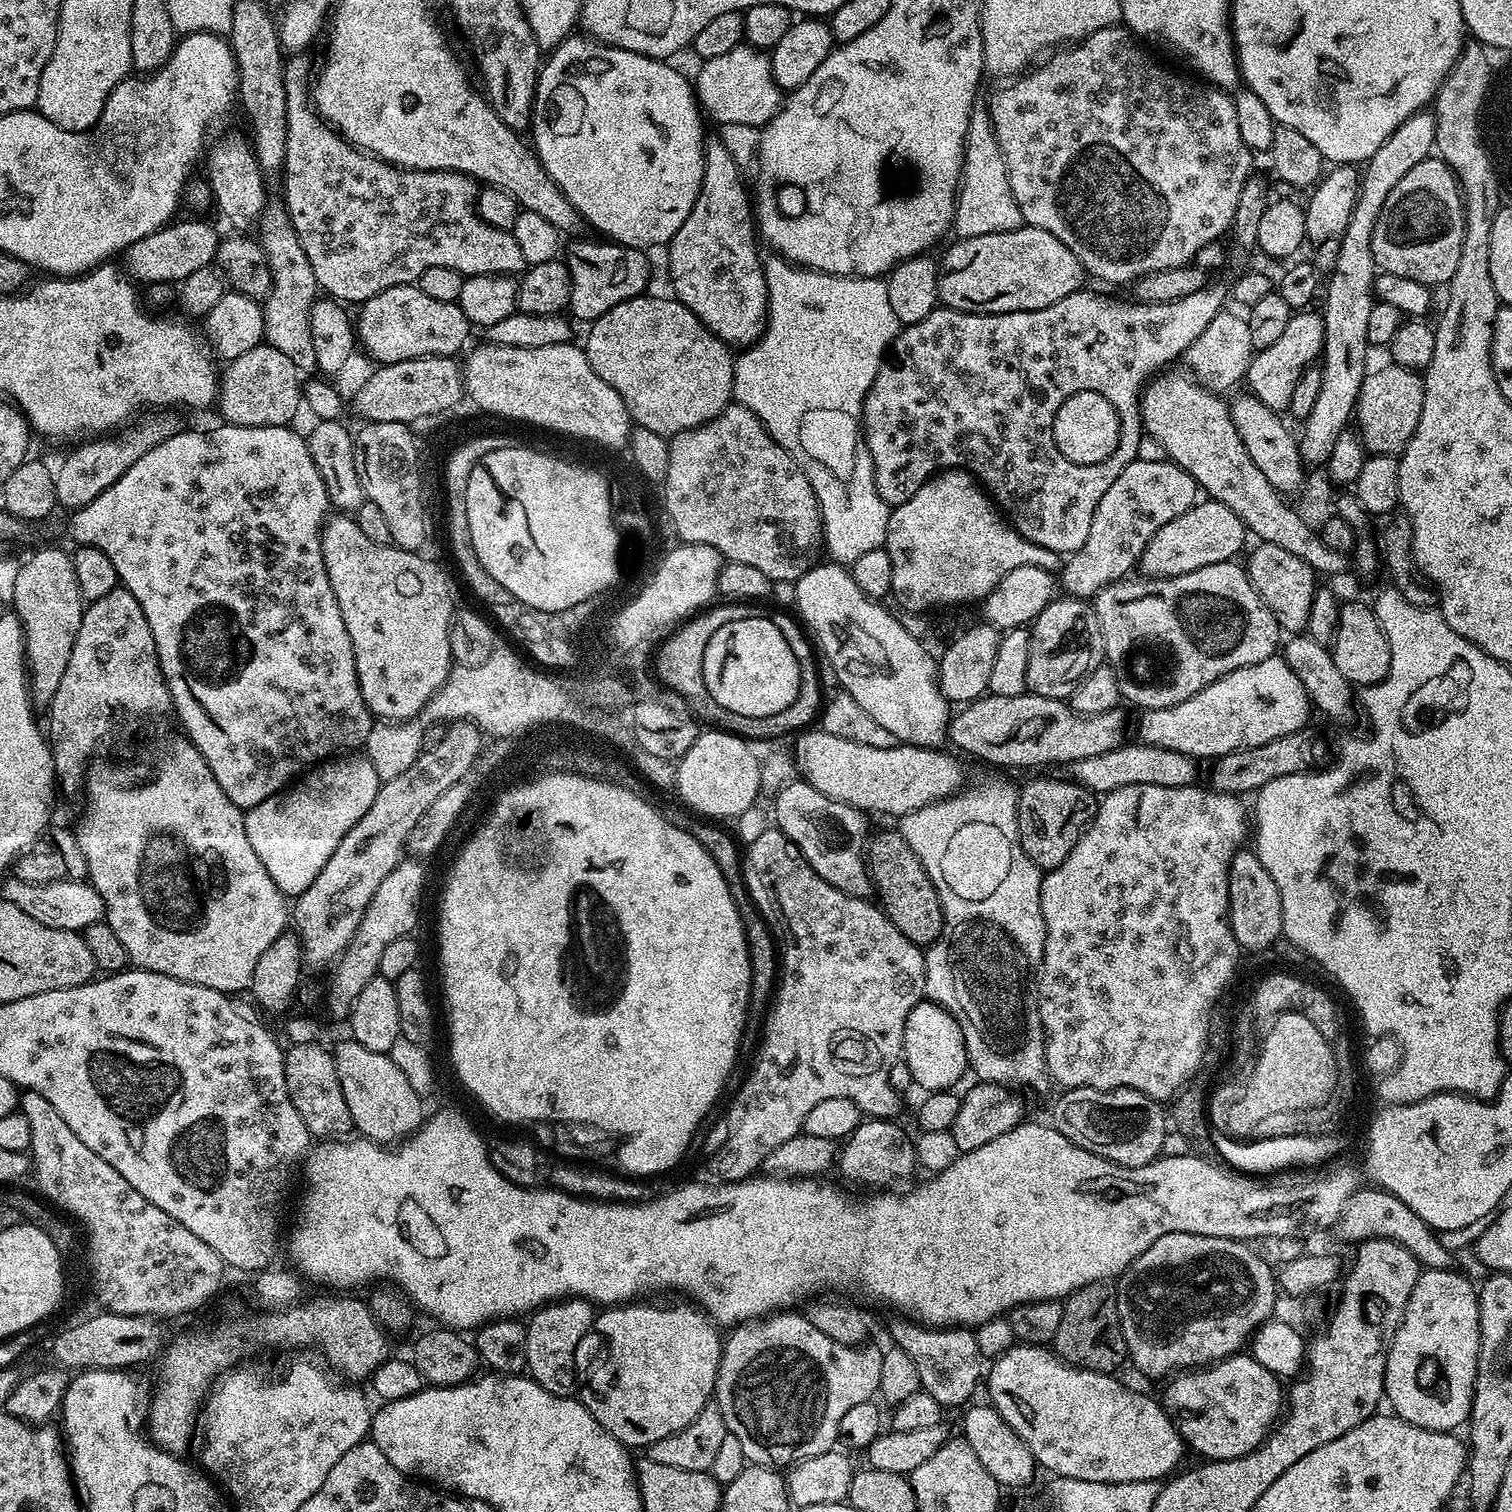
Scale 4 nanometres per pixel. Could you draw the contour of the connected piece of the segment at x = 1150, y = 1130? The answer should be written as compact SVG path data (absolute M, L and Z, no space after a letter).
M1070 1088L1059 1093L1052 1108L1051 1127L1057 1128L1067 1140L1074 1142L1090 1154L1098 1154L1103 1160L1121 1164L1127 1168L1146 1166L1164 1151L1164 1140L1170 1131L1170 1120L1162 1109L1161 1101L1151 1100L1133 1088Z

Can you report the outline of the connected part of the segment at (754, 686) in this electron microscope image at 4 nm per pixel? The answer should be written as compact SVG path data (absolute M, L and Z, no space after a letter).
M764 614L754 618L738 618L714 630L714 638L706 646L702 674L706 674L706 690L718 706L750 718L766 718L778 714L802 694L802 665L794 658L790 642L782 636L774 622Z

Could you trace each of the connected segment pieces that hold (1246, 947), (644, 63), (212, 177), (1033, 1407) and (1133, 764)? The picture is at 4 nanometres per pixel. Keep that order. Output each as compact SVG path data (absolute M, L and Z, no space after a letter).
M1241 850L1230 862L1228 875L1228 921L1232 927L1234 938L1245 953L1260 952L1268 948L1277 939L1281 939L1284 931L1282 922L1282 898L1278 886L1274 886L1274 878L1262 866L1255 851Z
M584 34L567 36L556 48L547 53L546 59L540 65L536 78L536 93L532 99L532 119L530 133L532 132L531 147L536 153L540 165L546 170L553 182L562 190L562 194L574 206L585 225L597 228L601 237L607 238L613 244L624 244L628 248L649 250L655 244L667 245L669 240L678 234L678 226L686 222L690 210L700 193L702 186L702 170L704 169L704 153L706 139L704 140L704 122L701 105L698 103L697 94L691 79L684 77L676 68L671 68L671 63L655 56L643 56L630 50L612 48L609 44L589 38Z
M228 136L225 138L225 140L218 141L217 144L213 146L213 148L211 145L210 151L207 153L206 156L206 164L207 164L207 160L208 160L208 177L206 177L206 183L208 185L208 188L211 189L212 191L212 197L214 199L214 208L217 208L217 210L220 211L221 214L224 215L225 218L228 219L229 222L232 223L234 227L236 227L233 229L235 229L237 233L240 234L251 233L253 229L255 229L257 225L259 225L260 218L261 216L263 216L264 209L270 200L270 197L268 197L267 194L264 193L264 180L266 180L266 176L265 173L260 171L260 164L258 161L256 161L256 154L251 143L249 143L249 141L245 139L245 137L243 140L243 138L240 136Z
M1023 1342L1013 1344L1010 1350L995 1357L991 1364L992 1369L989 1372L987 1369L986 1372L986 1388L988 1384L989 1396L987 1399L992 1407L998 1410L998 1414L1002 1414L1006 1426L1010 1426L1010 1430L1014 1430L1014 1434L1018 1434L1018 1438L1022 1438L1022 1442L1026 1442L1026 1446L1030 1446L1030 1454L1034 1454L1037 1465L1043 1471L1045 1468L1046 1471L1052 1472L1053 1477L1065 1476L1066 1478L1078 1478L1082 1482L1102 1482L1103 1484L1141 1484L1144 1480L1163 1481L1181 1467L1181 1465L1179 1466L1180 1459L1183 1458L1184 1452L1186 1453L1186 1445L1175 1426L1173 1417L1164 1411L1163 1403L1159 1399L1151 1400L1150 1397L1143 1396L1142 1393L1135 1392L1132 1388L1127 1388L1122 1381L1115 1380L1117 1378L1115 1375L1075 1368L1072 1364L1064 1363L1051 1347Z
M1126 742L1106 754L1094 754L1094 758L1078 758L1072 764L1067 765L1067 775L1077 784L1097 794L1107 794L1122 786L1186 788L1197 783L1197 761L1193 757L1143 742L1135 743Z

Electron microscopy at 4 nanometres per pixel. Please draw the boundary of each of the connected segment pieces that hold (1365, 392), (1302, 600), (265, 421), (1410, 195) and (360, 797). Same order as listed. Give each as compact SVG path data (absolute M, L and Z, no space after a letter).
M1393 363L1387 367L1369 371L1365 376L1354 413L1354 424L1365 449L1378 456L1396 456L1404 451L1418 426L1424 397L1424 381L1419 371L1399 368Z
M1263 542L1255 545L1257 548L1252 553L1249 551L1246 571L1254 590L1262 598L1262 602L1274 614L1281 629L1288 634L1300 634L1308 627L1310 618L1310 602L1314 602L1314 594L1318 587L1318 573L1302 558L1297 558L1282 546L1274 546Z
M267 342L227 361L218 380L218 409L234 426L288 426L302 408L302 373L299 368Z
M1429 158L1418 162L1386 198L1378 226L1374 226L1374 262L1380 272L1414 278L1429 286L1447 285L1458 270L1464 237L1464 198L1460 181L1446 161Z
M340 754L331 760L323 761L311 770L303 773L291 786L284 789L282 792L275 792L270 798L266 798L262 802L258 802L258 806L247 809L244 812L244 825L246 826L246 838L250 838L250 846L254 846L254 854L258 854L258 859L262 861L262 866L266 866L266 874L270 874L270 878L274 878L274 886L278 886L278 890L283 892L285 897L297 898L303 894L314 878L317 878L321 873L322 868L326 865L326 862L330 861L330 856L334 854L334 850L338 849L338 844L342 841L342 838L346 837L350 828L354 826L363 814L374 802L375 796L378 794L381 788L382 782L378 778L378 774L374 770L374 766L368 761L367 755L364 754Z

